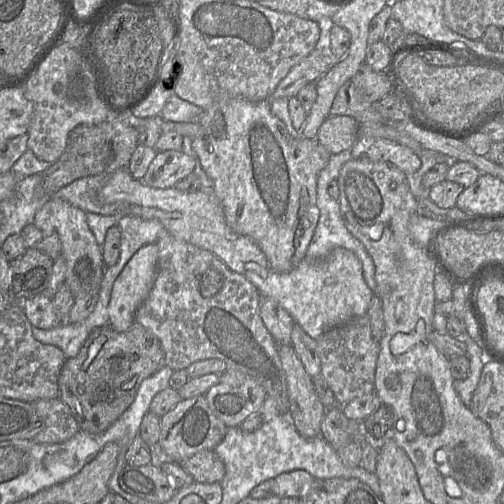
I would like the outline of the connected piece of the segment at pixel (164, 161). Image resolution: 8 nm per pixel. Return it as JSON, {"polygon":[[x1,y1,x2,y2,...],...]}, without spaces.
{"polygon":[[183,151,158,152,141,181,152,188,172,188,194,171,195,160]]}

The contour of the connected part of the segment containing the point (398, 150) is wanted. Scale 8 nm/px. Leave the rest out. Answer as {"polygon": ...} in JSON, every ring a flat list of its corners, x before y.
{"polygon":[[359,136,350,151,353,159,389,162,406,175,415,173,421,167,421,160,414,151,383,138]]}

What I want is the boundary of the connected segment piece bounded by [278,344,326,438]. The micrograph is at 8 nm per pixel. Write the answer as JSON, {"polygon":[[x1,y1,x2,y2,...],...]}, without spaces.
{"polygon":[[291,344,278,345,278,354,286,376,290,402,289,418,301,436,321,436,321,423,326,408,316,394,312,378]]}

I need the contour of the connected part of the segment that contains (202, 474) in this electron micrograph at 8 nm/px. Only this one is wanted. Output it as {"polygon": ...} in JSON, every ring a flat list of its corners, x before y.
{"polygon":[[213,450,200,451,180,465,198,483,220,483,225,475,225,465]]}

